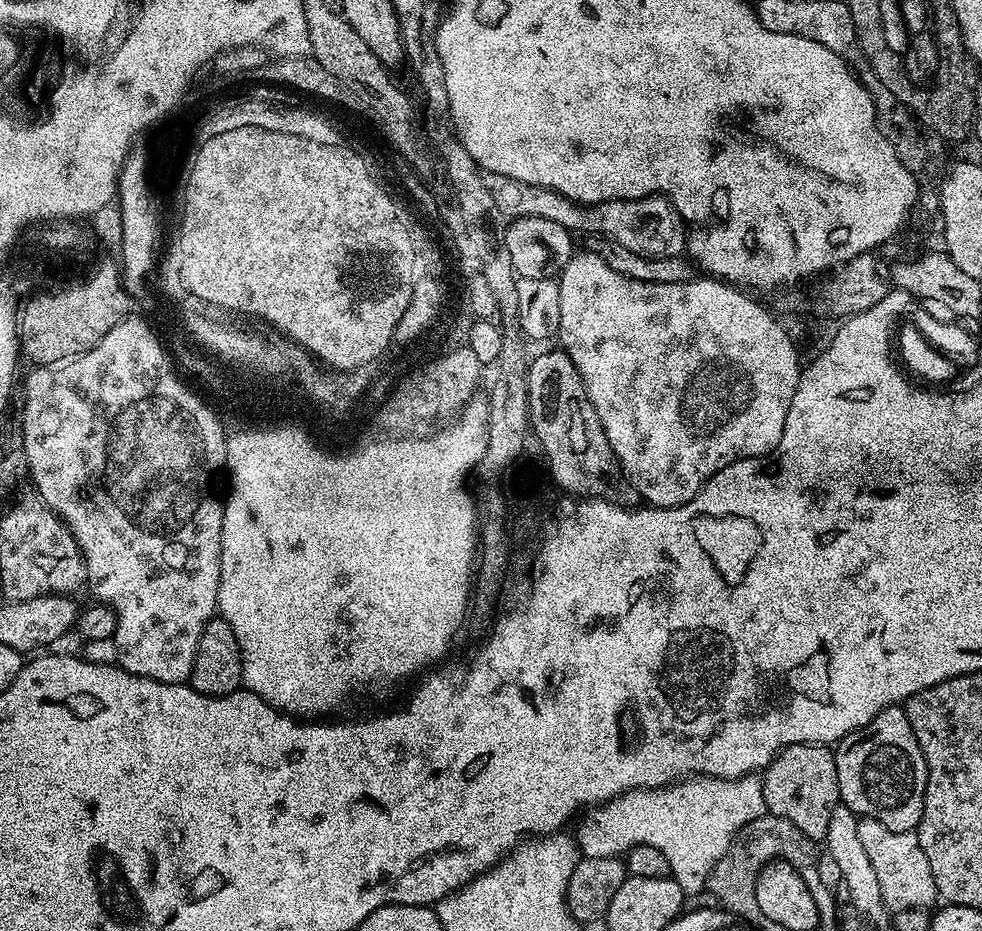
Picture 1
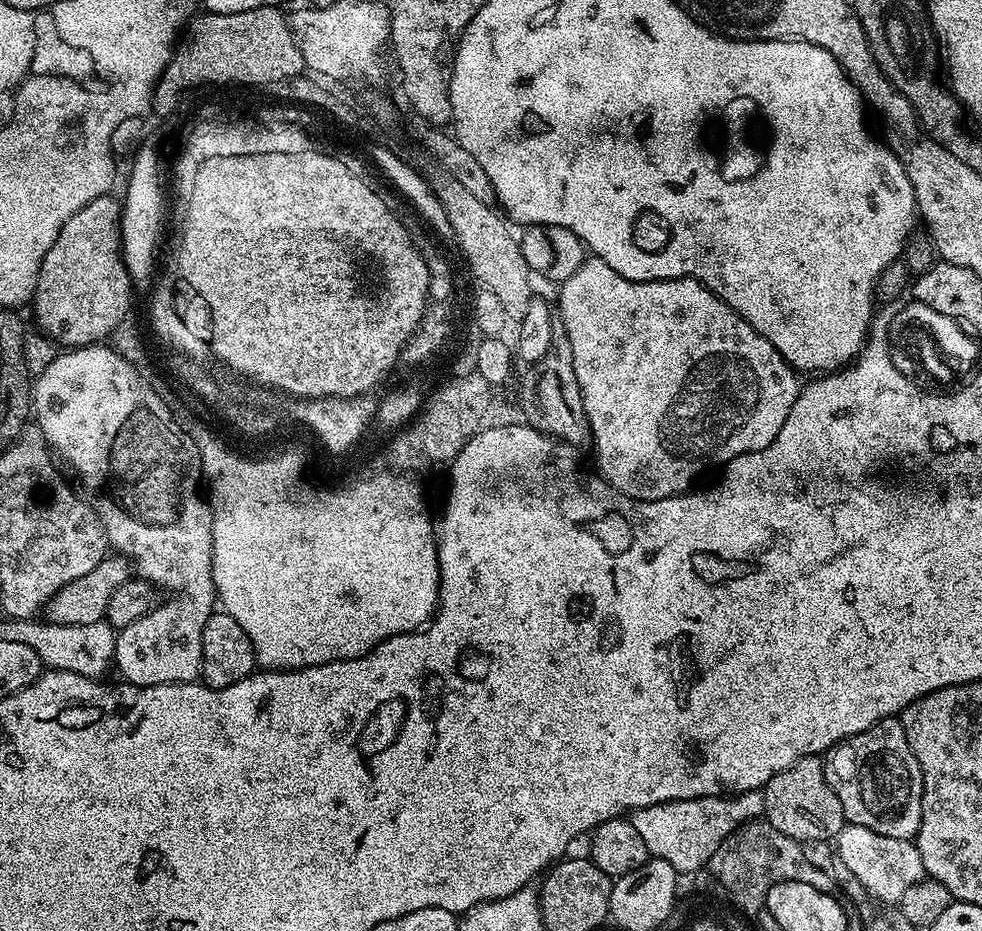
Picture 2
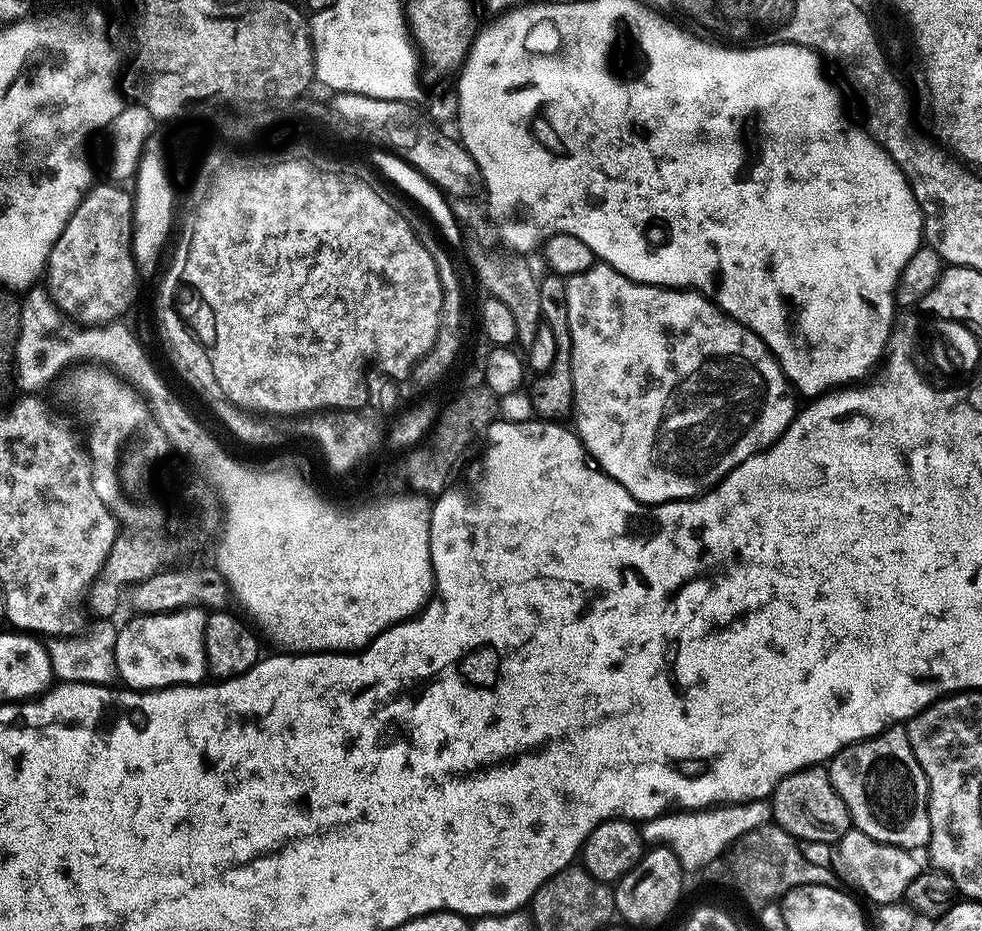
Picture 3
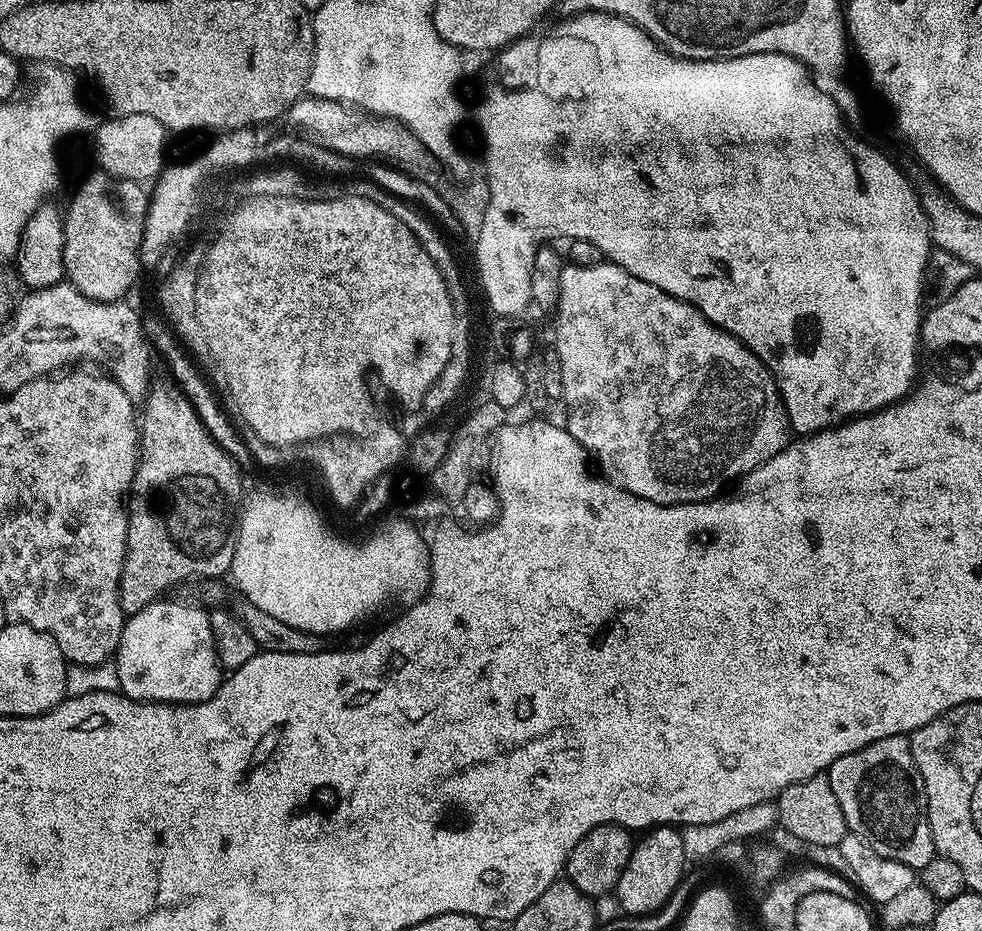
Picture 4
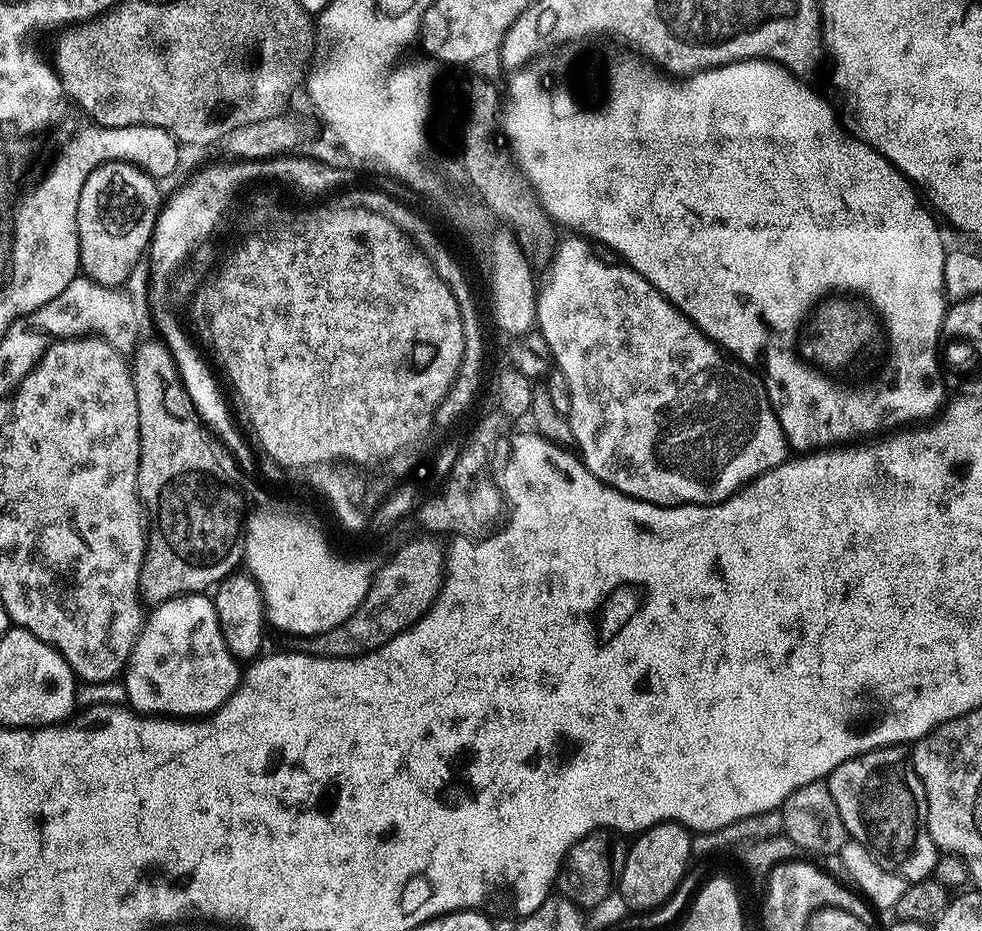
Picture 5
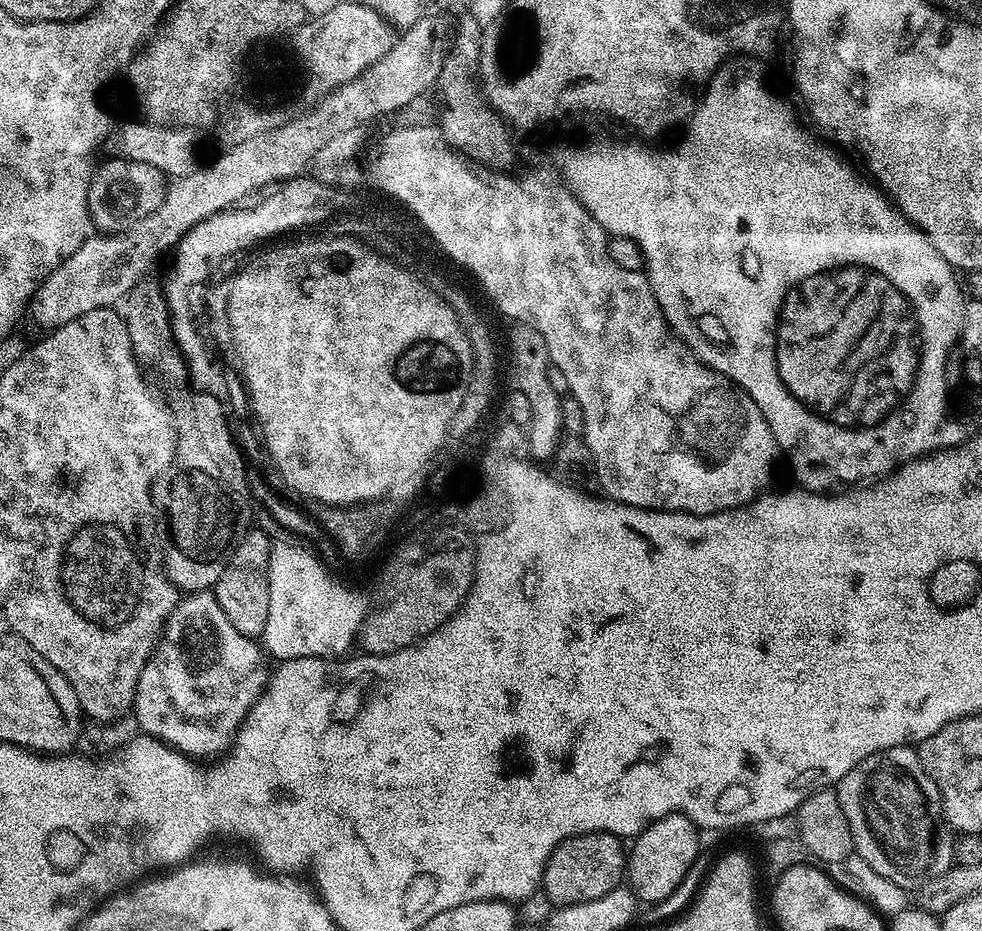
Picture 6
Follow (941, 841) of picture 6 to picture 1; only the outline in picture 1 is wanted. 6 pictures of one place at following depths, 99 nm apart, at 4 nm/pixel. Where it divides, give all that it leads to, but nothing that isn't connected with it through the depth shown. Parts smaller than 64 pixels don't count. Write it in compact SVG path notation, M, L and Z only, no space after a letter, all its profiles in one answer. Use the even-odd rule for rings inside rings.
M903 707L883 708L866 726L847 732L835 745L834 755L838 770L838 790L843 807L865 820L882 822L890 830L916 832L920 827L924 809L924 791L928 781L928 767L920 749L918 738L910 726L910 718Z

